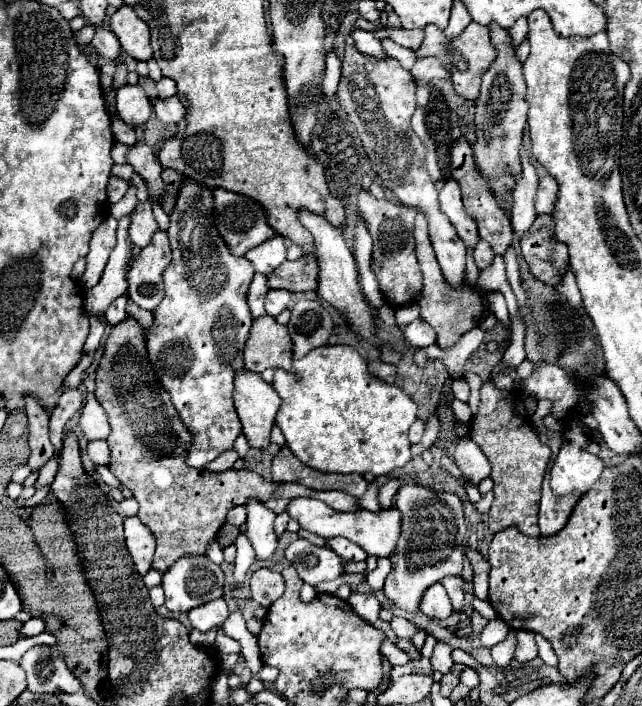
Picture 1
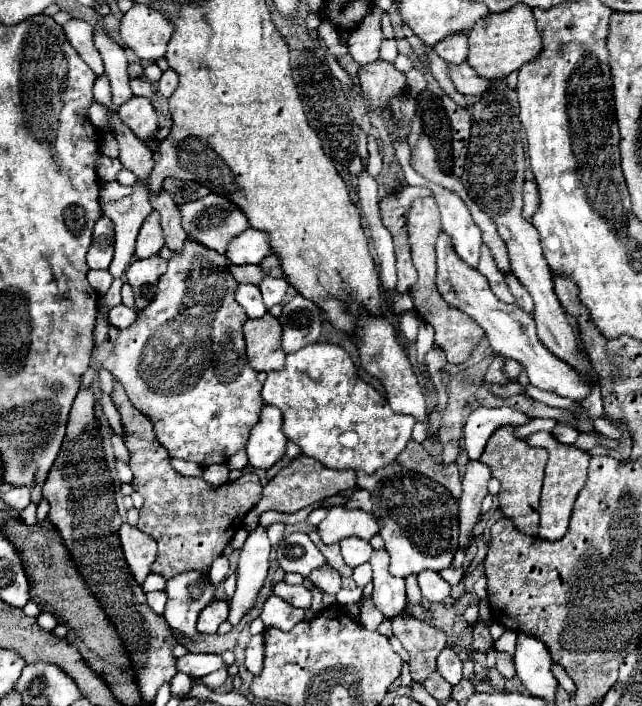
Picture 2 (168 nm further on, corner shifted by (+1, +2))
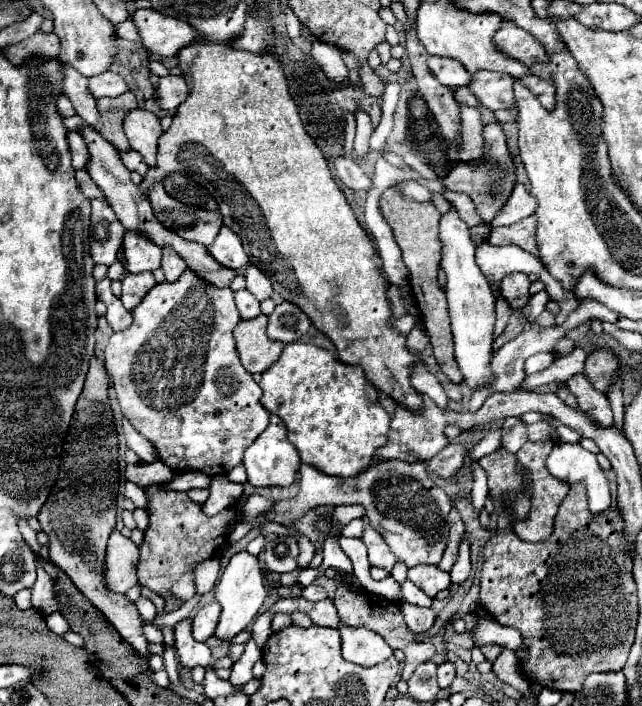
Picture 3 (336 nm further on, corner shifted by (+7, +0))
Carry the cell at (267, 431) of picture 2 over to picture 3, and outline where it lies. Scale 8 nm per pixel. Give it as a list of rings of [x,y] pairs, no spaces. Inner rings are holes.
[[[271,416],[271,422],[265,432],[245,450],[243,466],[247,470],[247,482],[251,486],[291,486],[295,482],[295,474],[301,466],[301,460],[297,456],[297,448],[293,448],[293,444],[289,444],[287,440],[285,424],[281,424],[277,416]]]

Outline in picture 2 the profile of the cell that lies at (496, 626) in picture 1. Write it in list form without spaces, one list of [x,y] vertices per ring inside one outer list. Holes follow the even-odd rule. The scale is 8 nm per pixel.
[[[505,630],[503,636],[495,642],[495,650],[497,652],[507,652],[507,654],[515,654],[515,642],[517,642],[517,634],[511,630]]]

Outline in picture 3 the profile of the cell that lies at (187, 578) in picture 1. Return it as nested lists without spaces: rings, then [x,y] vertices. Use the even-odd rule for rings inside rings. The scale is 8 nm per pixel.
[[[189,620],[179,622],[177,628],[175,628],[175,650],[177,650],[179,664],[185,670],[193,670],[195,666],[203,666],[205,668],[205,666],[209,666],[213,662],[209,646],[193,640],[191,622]]]

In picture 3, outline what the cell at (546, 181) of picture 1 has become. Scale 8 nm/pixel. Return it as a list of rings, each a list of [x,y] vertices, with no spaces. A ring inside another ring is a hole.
[[[517,184],[511,196],[507,198],[505,206],[501,208],[501,212],[497,212],[497,216],[493,218],[493,226],[511,226],[535,214],[535,210],[537,210],[537,200],[533,200],[533,196],[525,190],[523,184]]]

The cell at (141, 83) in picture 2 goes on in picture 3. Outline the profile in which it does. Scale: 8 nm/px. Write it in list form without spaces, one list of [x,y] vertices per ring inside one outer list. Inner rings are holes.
[[[103,72],[99,76],[89,78],[89,92],[95,98],[103,98],[103,96],[119,96],[123,92],[127,92],[127,84],[125,80],[115,74],[115,72]]]

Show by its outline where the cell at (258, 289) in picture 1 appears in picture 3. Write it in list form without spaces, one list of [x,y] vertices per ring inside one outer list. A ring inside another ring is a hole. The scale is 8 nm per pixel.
[[[239,290],[239,292],[235,292],[235,304],[237,304],[237,308],[239,308],[243,320],[255,318],[255,316],[261,314],[259,302],[257,302],[247,290]]]

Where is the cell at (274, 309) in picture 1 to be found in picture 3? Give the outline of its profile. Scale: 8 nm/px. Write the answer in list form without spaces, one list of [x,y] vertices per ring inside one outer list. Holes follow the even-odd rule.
[[[249,266],[249,268],[245,270],[245,280],[247,280],[245,288],[247,288],[259,302],[271,296],[273,288],[271,288],[269,278],[267,278],[261,270],[257,270],[255,266]]]

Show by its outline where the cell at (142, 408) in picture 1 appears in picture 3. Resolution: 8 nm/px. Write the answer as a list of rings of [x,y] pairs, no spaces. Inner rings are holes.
[[[157,484],[147,486],[145,492],[147,492],[147,498],[149,498],[149,508],[147,508],[149,528],[145,532],[145,540],[143,540],[141,550],[139,550],[137,576],[139,576],[139,584],[147,586],[149,590],[153,590],[161,598],[165,598],[165,612],[173,612],[173,610],[181,608],[189,598],[195,596],[191,566],[219,554],[219,548],[227,542],[227,538],[229,538],[237,520],[235,520],[235,512],[221,512],[213,518],[205,516],[203,510],[201,510],[201,504],[191,502],[185,492],[165,492]]]

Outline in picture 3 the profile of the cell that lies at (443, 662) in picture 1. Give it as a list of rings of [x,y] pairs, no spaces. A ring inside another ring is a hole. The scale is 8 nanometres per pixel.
[[[441,662],[437,678],[439,678],[439,688],[449,688],[451,682],[455,680],[455,666],[451,662]]]

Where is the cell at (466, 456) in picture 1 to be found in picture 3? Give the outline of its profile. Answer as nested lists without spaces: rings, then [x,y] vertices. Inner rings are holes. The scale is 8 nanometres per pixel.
[[[463,540],[459,546],[459,558],[451,568],[451,582],[453,584],[461,584],[469,578],[471,572],[471,560],[469,560],[469,542]]]

